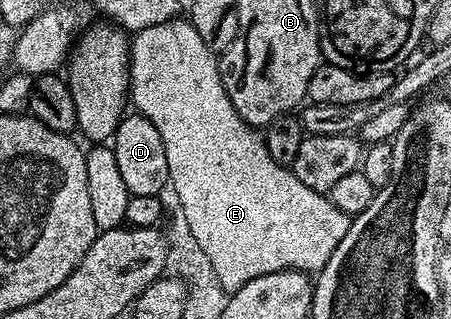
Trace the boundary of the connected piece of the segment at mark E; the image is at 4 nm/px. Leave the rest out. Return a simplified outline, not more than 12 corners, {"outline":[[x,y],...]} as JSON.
{"outline":[[181,17],[129,94],[225,291],[316,273],[350,216],[235,113]]}

